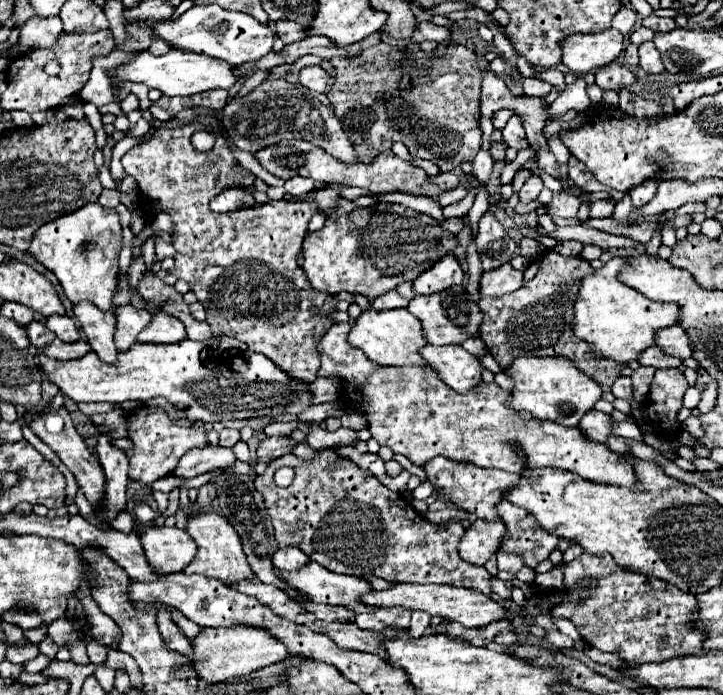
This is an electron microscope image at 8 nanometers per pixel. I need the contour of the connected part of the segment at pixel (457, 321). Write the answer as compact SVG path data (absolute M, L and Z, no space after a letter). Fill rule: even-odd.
M452 287L432 295L412 297L408 311L422 321L424 333L432 345L460 345L468 337L478 335L478 329L484 321L484 313L476 305L476 301L466 301L466 299L472 299L472 295L464 287Z

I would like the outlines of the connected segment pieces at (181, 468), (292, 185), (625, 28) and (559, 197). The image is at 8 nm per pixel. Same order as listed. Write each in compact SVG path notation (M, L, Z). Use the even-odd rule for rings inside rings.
M206 445L202 449L190 449L180 459L180 465L174 469L174 475L178 475L178 477L196 477L196 475L208 473L212 469L230 467L234 463L236 463L236 455L232 451L232 447Z
M292 177L292 179L288 179L286 183L284 183L284 189L286 189L286 193L290 193L292 197L302 197L302 195L306 195L308 191L312 191L316 185L314 185L314 181L312 179L308 179L308 177Z
M622 7L618 11L618 15L614 15L612 19L612 27L618 29L622 35L628 35L636 25L636 11L632 11L630 7Z
M562 189L560 193L554 193L554 199L548 203L548 213L570 219L578 215L578 207L580 207L580 201L570 191Z

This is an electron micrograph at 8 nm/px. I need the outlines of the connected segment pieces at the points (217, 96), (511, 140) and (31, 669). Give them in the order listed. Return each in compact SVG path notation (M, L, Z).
M212 89L208 93L202 93L202 105L212 107L212 109L222 109L228 101L228 93L224 89Z
M518 115L510 117L510 121L502 129L502 139L506 141L508 147L514 147L516 151L528 147L528 141L526 141L526 135L524 135L524 127L522 127L522 119Z
M39 654L35 659L29 660L24 664L25 671L29 673L40 673L50 662L51 660L47 656Z

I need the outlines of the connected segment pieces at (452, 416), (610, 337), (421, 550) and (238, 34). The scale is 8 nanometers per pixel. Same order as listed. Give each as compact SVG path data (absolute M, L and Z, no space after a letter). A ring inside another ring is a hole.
M334 323L332 329L326 333L326 337L320 341L320 369L318 375L324 377L340 377L348 385L348 393L352 397L352 409L364 411L368 419L368 429L372 437L380 443L390 447L394 453L406 455L414 465L424 465L424 461L430 461L436 455L444 455L452 461L464 461L474 463L478 467L496 467L510 473L522 473L524 469L538 469L538 467L560 467L572 473L578 473L580 477L604 483L604 485L618 485L618 487L634 487L636 485L636 473L634 473L634 455L618 455L608 449L604 443L596 443L590 437L586 437L580 427L564 427L556 425L552 421L540 421L540 419L522 419L508 401L512 399L510 391L500 389L496 383L480 383L472 393L460 395L454 389L448 389L444 381L432 371L430 367L382 367L372 363L364 357L364 353L348 343L350 325L348 323ZM354 385L362 385L362 391L354 391Z
M614 257L594 275L580 281L578 301L574 305L574 333L588 341L600 357L620 363L638 359L648 347L656 343L656 333L664 327L676 325L680 307L676 303L656 303L646 299L636 289L620 283L618 273L628 265L628 257Z
M322 451L312 461L300 461L294 455L284 455L274 459L264 475L256 477L256 489L264 497L264 505L268 509L268 515L274 525L274 537L280 547L294 545L302 549L312 561L320 563L328 571L354 575L354 577L366 577L376 575L386 581L398 581L398 583L448 583L458 587L476 589L480 593L490 595L490 573L484 567L472 565L464 561L458 555L458 545L464 535L464 527L458 519L452 519L446 525L434 525L426 517L422 517L412 505L402 497L402 493L390 491L384 487L374 475L368 471L362 471L354 461L338 457L336 453ZM290 465L296 471L296 477L290 487L278 487L274 483L274 473Z
M192 5L178 19L170 17L170 19L156 21L152 25L152 31L160 39L170 43L174 49L204 53L204 55L222 59L234 67L250 63L250 61L258 61L268 51L272 51L272 43L274 43L274 33L266 25L258 23L250 15L222 9L220 5Z

